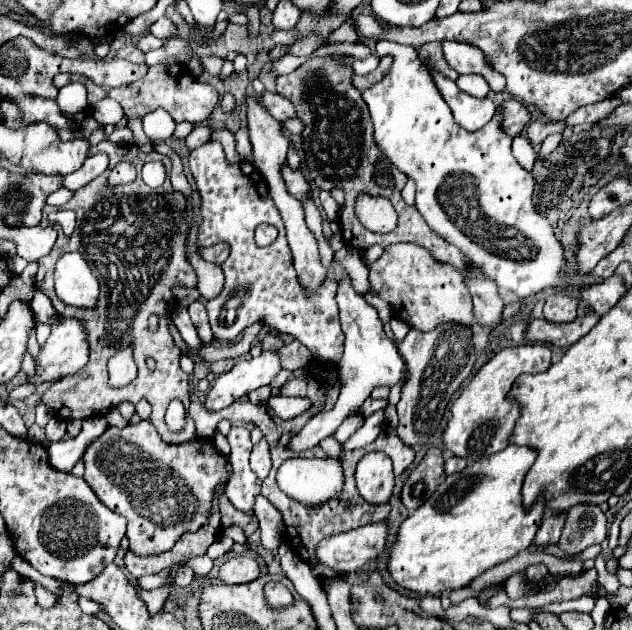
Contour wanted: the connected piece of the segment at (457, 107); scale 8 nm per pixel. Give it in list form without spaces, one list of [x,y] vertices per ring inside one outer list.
[[[430,65],[426,69],[432,75],[440,95],[448,103],[448,107],[450,107],[450,111],[454,115],[454,121],[460,127],[464,127],[466,131],[478,131],[478,129],[482,129],[494,117],[496,105],[488,97],[476,99],[472,95],[466,95],[466,93],[458,91],[456,83],[450,81],[448,77],[444,77],[440,71],[432,69]]]

